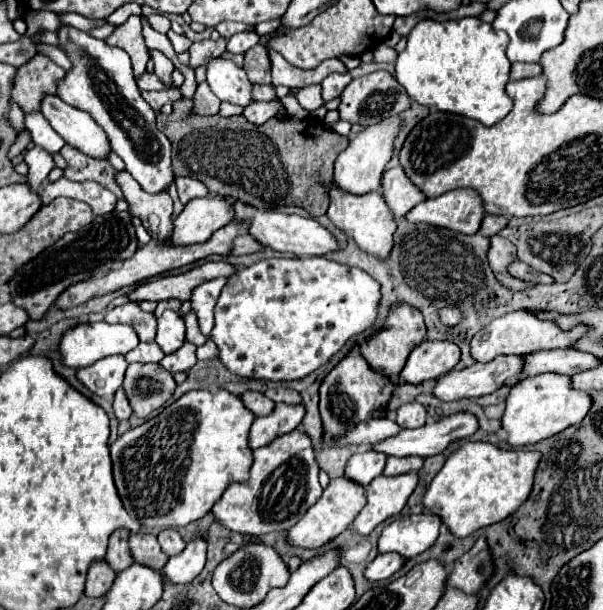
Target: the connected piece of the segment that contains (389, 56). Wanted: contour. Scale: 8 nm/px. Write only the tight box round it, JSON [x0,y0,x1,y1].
[373,42,398,63]

